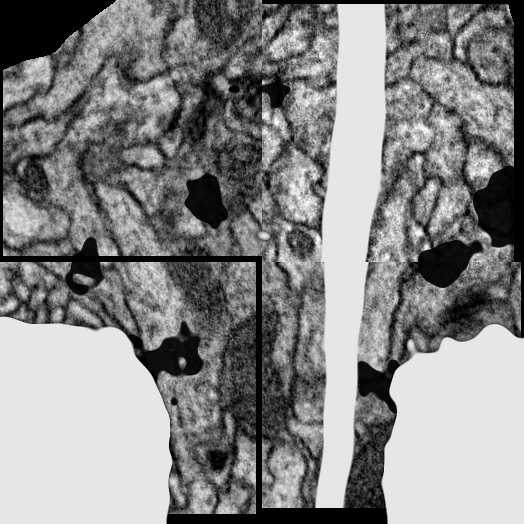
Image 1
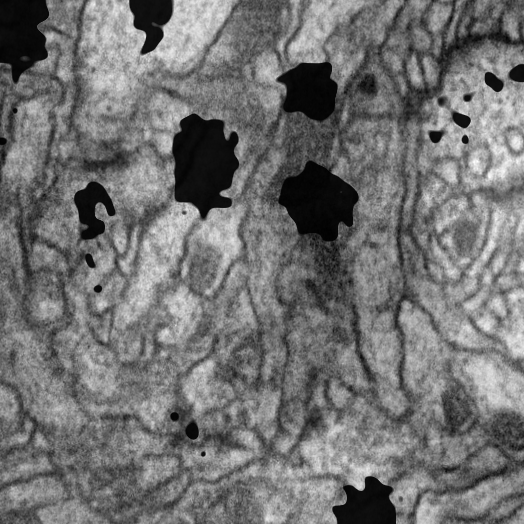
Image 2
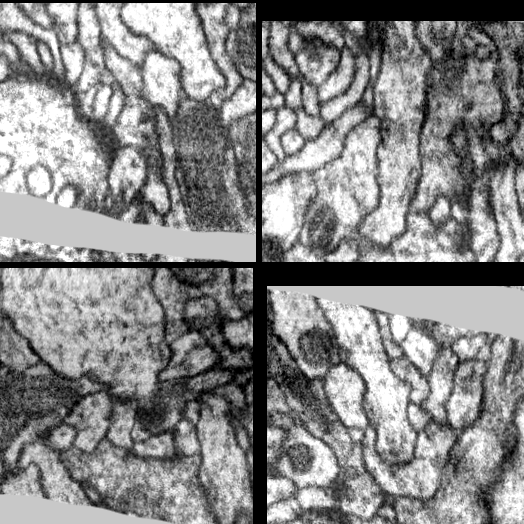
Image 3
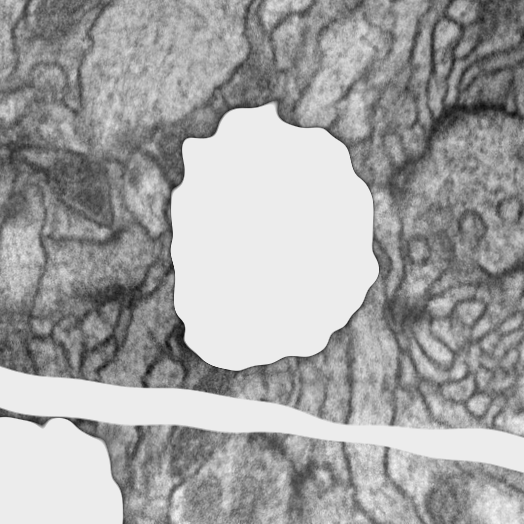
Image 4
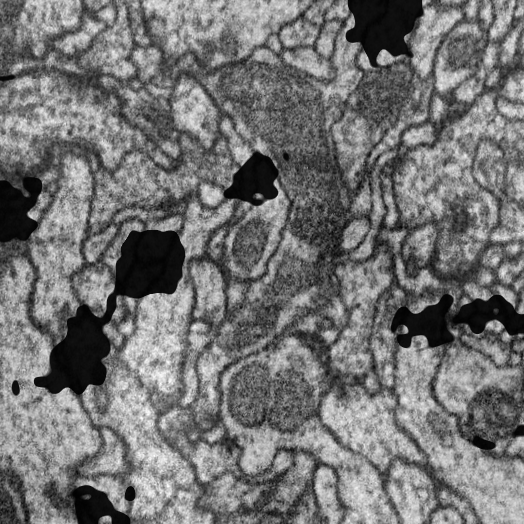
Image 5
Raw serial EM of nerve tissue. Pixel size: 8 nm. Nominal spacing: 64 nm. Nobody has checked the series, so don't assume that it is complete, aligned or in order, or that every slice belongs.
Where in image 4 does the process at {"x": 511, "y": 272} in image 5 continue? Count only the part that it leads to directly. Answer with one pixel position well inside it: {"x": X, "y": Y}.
{"x": 468, "y": 312}

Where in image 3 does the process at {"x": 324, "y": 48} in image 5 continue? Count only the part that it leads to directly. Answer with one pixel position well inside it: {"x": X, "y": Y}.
{"x": 212, "y": 16}

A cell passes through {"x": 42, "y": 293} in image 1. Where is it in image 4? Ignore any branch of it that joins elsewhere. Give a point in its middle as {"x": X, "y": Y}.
{"x": 459, "y": 392}

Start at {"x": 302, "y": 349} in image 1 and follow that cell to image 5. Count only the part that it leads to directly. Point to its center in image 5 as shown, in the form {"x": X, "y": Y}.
{"x": 156, "y": 352}

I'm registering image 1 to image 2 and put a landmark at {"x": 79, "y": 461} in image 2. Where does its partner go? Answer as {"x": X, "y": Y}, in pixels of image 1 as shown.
{"x": 404, "y": 33}

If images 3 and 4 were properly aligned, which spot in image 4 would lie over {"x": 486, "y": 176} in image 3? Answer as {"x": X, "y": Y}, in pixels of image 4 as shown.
{"x": 277, "y": 456}

